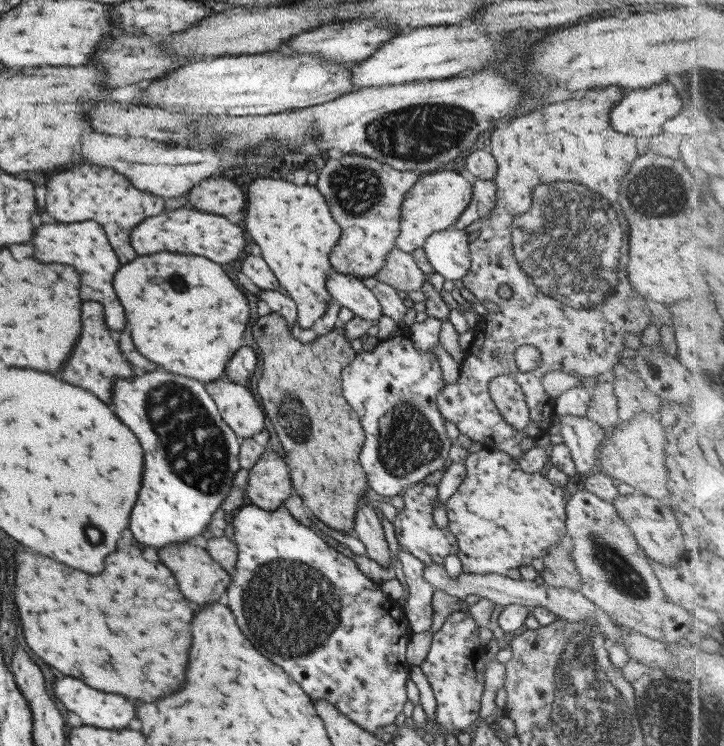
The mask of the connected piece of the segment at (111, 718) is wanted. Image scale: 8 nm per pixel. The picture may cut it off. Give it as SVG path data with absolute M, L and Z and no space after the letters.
M58 678L54 694L62 706L82 718L84 724L96 728L126 728L134 718L134 706L120 694L108 694L86 686L78 678Z

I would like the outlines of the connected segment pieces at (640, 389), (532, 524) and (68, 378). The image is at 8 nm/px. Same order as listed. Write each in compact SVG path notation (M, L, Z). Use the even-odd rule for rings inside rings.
M622 361L615 364L613 371L613 391L617 396L620 420L627 421L643 411L658 417L661 400L645 386L642 378L636 373L631 373Z
M482 448L477 453L469 452L464 464L466 472L462 484L444 504L448 515L447 528L458 541L457 557L462 564L463 573L507 576L509 570L532 566L534 558L543 559L549 548L564 538L564 512L571 487L552 485L543 472L524 472L514 457L501 450Z
M90 301L82 304L82 334L64 362L60 370L60 378L64 382L72 382L74 386L82 386L86 390L92 390L102 402L110 404L111 390L116 379L135 377L131 364L122 356L116 335L107 326L105 314L100 302Z

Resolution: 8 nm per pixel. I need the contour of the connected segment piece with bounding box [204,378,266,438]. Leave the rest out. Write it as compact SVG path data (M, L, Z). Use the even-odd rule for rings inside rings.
M224 378L204 385L224 422L236 436L250 438L264 431L264 411L250 389Z

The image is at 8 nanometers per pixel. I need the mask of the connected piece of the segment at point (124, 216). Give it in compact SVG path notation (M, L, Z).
M80 166L68 172L52 176L46 184L46 212L58 222L82 222L96 220L108 234L108 240L120 260L120 264L136 258L130 246L130 230L144 218L164 212L164 197L144 194L136 190L125 176L102 166Z

